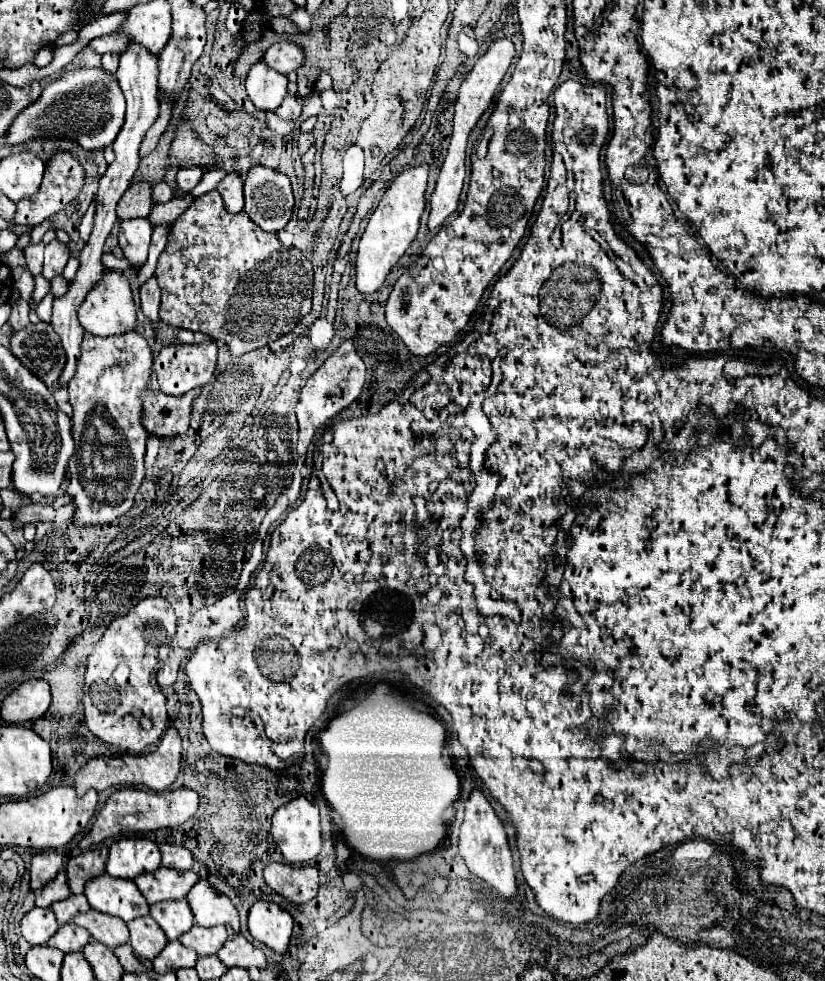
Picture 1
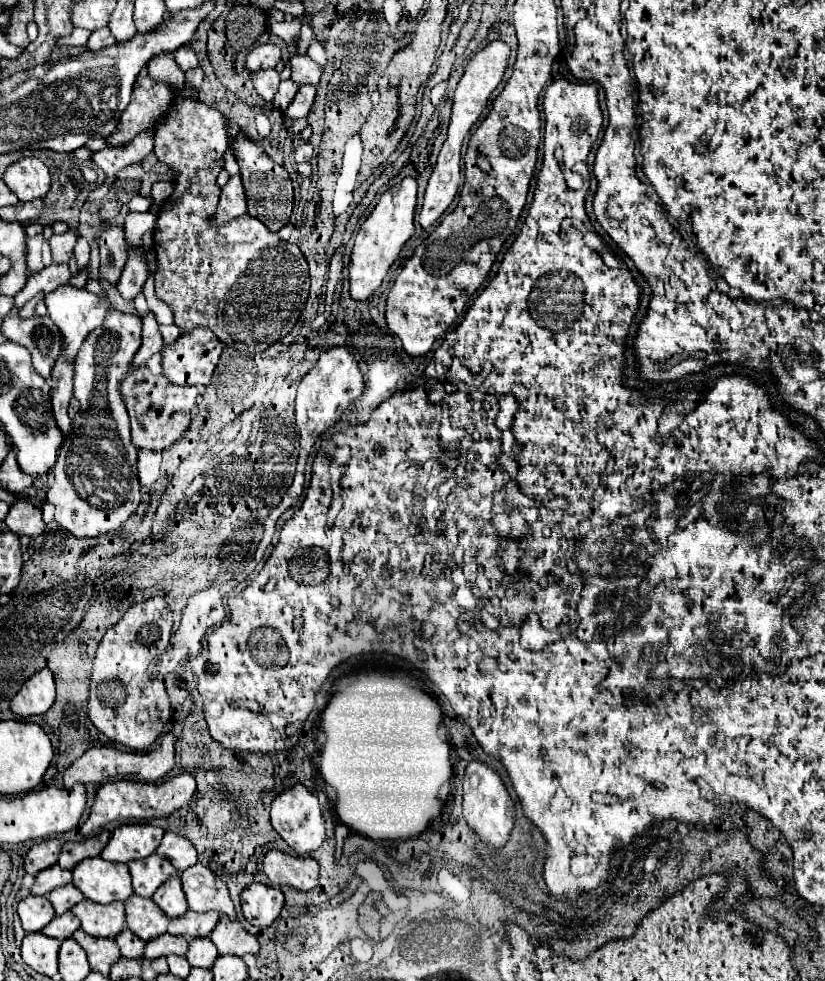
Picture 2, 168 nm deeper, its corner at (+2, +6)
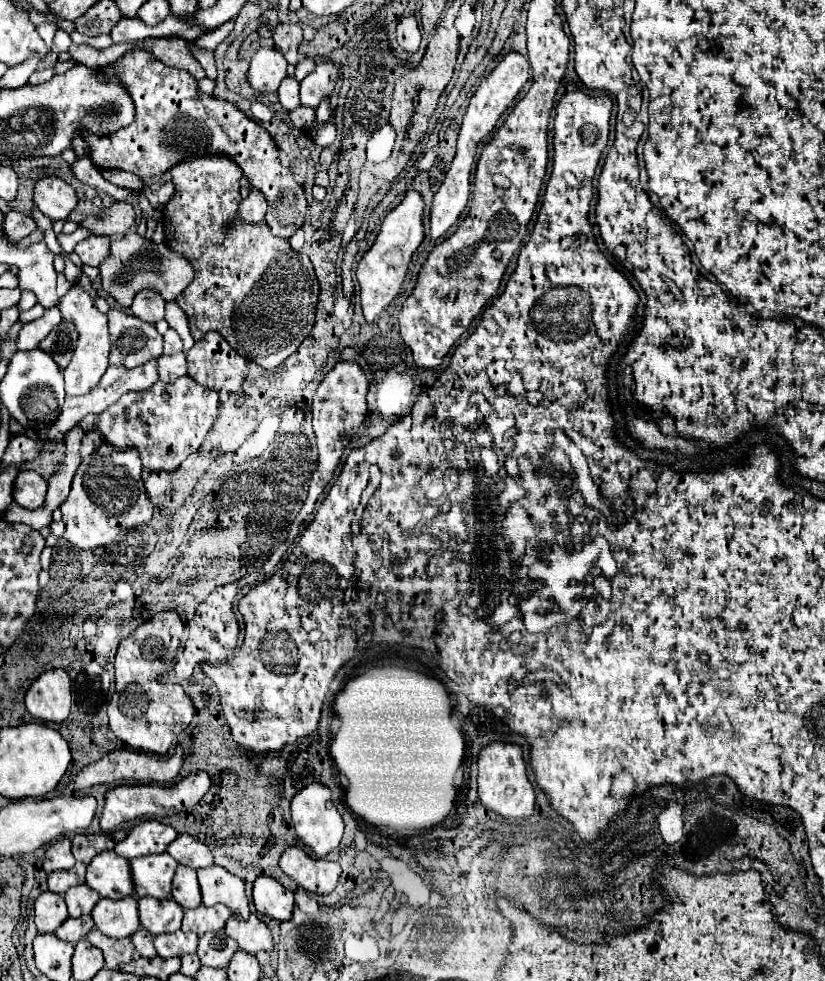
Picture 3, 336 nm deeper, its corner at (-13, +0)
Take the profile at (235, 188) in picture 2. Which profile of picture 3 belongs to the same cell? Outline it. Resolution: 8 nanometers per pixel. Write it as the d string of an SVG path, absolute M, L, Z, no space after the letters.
M251 189L249 197L243 199L239 205L239 215L245 221L263 221L265 211L267 211L267 201L265 201L263 193L259 193L257 189Z

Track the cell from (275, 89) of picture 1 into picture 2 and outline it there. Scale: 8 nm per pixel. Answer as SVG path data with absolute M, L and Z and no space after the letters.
M268 69L268 71L256 71L252 75L252 83L254 89L258 91L258 95L264 101L272 101L276 91L278 91L278 83L280 83L280 75L276 69Z

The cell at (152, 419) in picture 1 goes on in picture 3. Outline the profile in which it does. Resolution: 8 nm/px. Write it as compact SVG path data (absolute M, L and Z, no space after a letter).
M185 375L175 383L157 381L151 389L123 395L97 417L95 429L117 449L137 449L145 471L173 471L201 447L217 411L219 393L215 389L201 387Z

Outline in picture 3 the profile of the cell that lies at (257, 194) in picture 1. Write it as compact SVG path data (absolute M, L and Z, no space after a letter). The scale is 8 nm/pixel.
M149 51L125 53L115 61L115 65L105 67L105 75L119 77L127 93L131 93L135 119L131 125L111 133L109 137L95 137L87 131L81 133L89 143L89 157L95 167L103 171L129 171L145 179L161 175L175 167L175 163L191 157L225 155L241 167L251 187L265 195L269 203L265 221L277 237L289 239L303 225L307 211L303 187L295 181L293 173L281 165L273 137L261 125L243 115L233 103L201 93L191 73L163 65Z

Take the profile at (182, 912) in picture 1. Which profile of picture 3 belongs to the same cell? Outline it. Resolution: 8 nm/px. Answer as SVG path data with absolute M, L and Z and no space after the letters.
M179 865L175 869L175 877L173 877L173 899L183 909L193 909L193 907L201 905L201 891L199 891L195 869L187 869L183 865Z

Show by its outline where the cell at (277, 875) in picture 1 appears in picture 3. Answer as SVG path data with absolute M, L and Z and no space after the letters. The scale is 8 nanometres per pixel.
M287 847L281 855L279 867L299 887L315 895L329 895L341 875L339 863L327 859L313 859L301 847Z

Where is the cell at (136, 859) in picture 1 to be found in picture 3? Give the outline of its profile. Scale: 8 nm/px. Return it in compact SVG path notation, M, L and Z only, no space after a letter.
M143 821L131 829L131 833L115 845L115 853L125 859L135 859L143 855L163 853L171 841L175 841L177 831L159 821Z

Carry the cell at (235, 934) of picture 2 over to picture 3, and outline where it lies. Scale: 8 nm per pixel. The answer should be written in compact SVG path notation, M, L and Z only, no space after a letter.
M233 913L225 923L225 933L233 937L239 943L239 949L247 951L249 955L273 949L271 931L257 913L251 913L249 919L243 919Z

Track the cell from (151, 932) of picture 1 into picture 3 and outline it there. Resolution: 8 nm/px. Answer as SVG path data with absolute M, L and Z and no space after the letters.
M141 897L139 899L139 917L141 917L141 925L149 933L153 935L171 933L171 931L181 929L183 909L173 899L155 901L155 897Z

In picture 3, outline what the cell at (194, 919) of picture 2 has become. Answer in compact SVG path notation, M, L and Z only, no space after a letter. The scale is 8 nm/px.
M199 905L195 909L185 909L183 931L195 931L197 935L203 935L207 931L219 931L225 927L229 915L231 911L225 905L215 905L215 907Z

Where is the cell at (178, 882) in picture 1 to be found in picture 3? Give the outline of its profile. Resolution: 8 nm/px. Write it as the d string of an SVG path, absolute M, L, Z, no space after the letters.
M169 853L137 857L131 863L131 877L137 897L171 897L171 879L177 863Z

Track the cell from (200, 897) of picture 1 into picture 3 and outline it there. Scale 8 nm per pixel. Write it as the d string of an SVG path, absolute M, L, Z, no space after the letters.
M219 865L197 869L197 873L199 873L203 905L211 907L223 903L233 913L239 913L243 919L249 917L249 901L245 895L245 885L237 875L229 873Z

